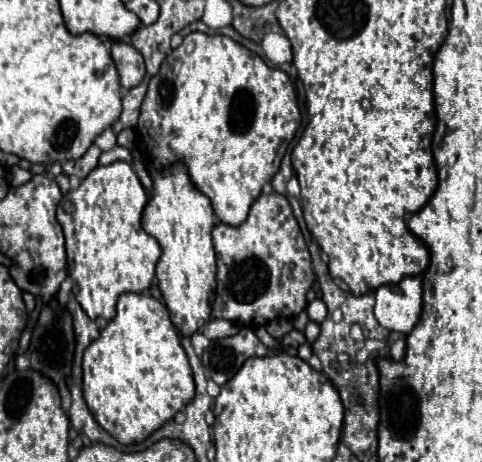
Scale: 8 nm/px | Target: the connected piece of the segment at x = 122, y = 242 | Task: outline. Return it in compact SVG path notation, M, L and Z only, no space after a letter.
M116 161L112 165L106 165L106 167L100 165L94 171L90 171L90 175L80 183L80 187L76 191L68 191L64 199L58 203L56 219L62 225L64 237L66 237L68 271L74 279L72 291L90 319L104 317L110 321L114 317L116 301L122 293L128 293L128 291L142 293L152 285L154 267L162 251L158 241L152 235L146 235L144 231L140 231L140 217L142 217L142 209L146 207L146 201L148 201L148 195L140 179L132 171L130 163Z

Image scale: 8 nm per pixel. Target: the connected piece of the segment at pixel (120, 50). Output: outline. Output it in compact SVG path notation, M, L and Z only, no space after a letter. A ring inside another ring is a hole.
M114 41L112 59L116 63L120 83L122 83L124 89L132 89L142 81L142 77L144 77L144 59L140 57L140 53L132 45L128 45L124 41Z

